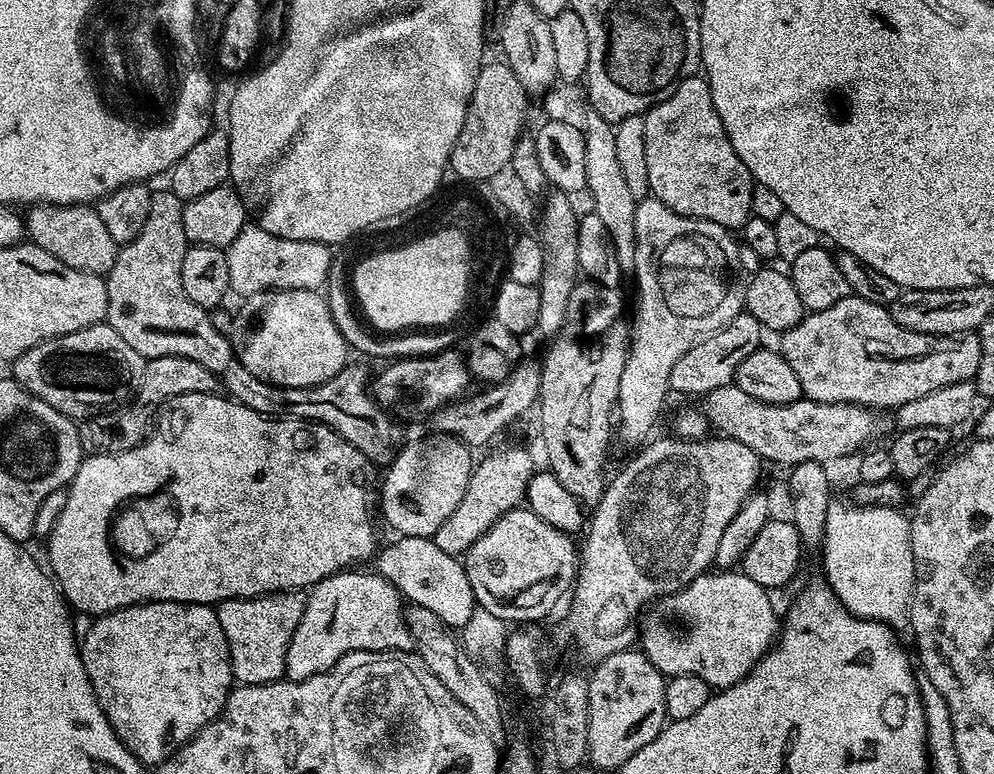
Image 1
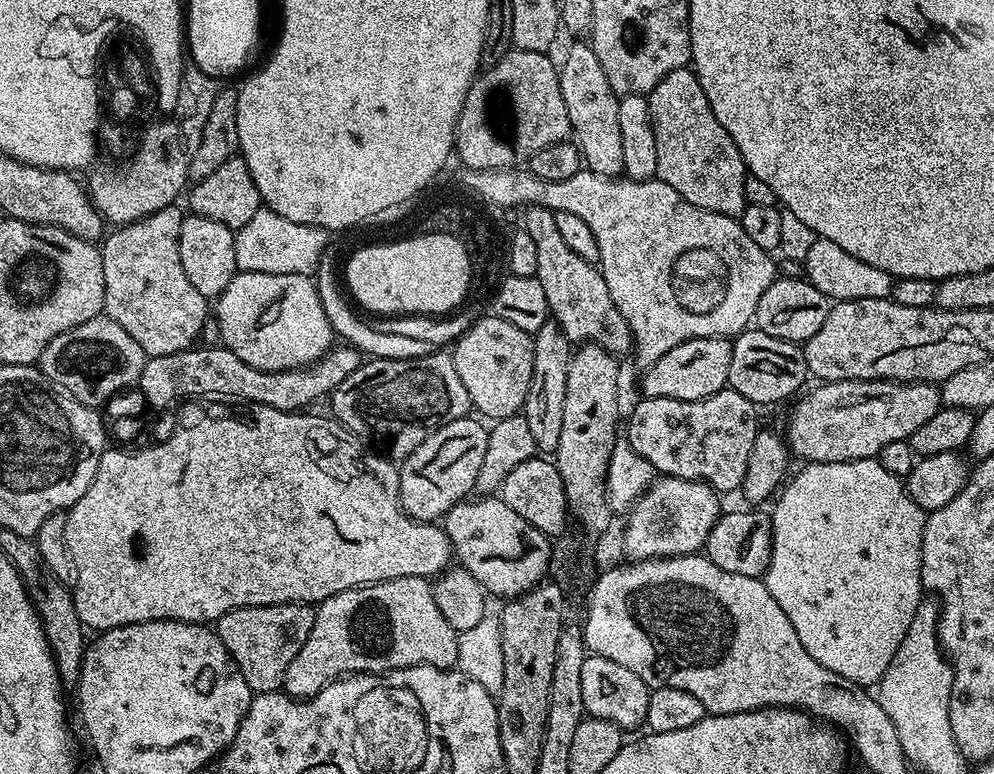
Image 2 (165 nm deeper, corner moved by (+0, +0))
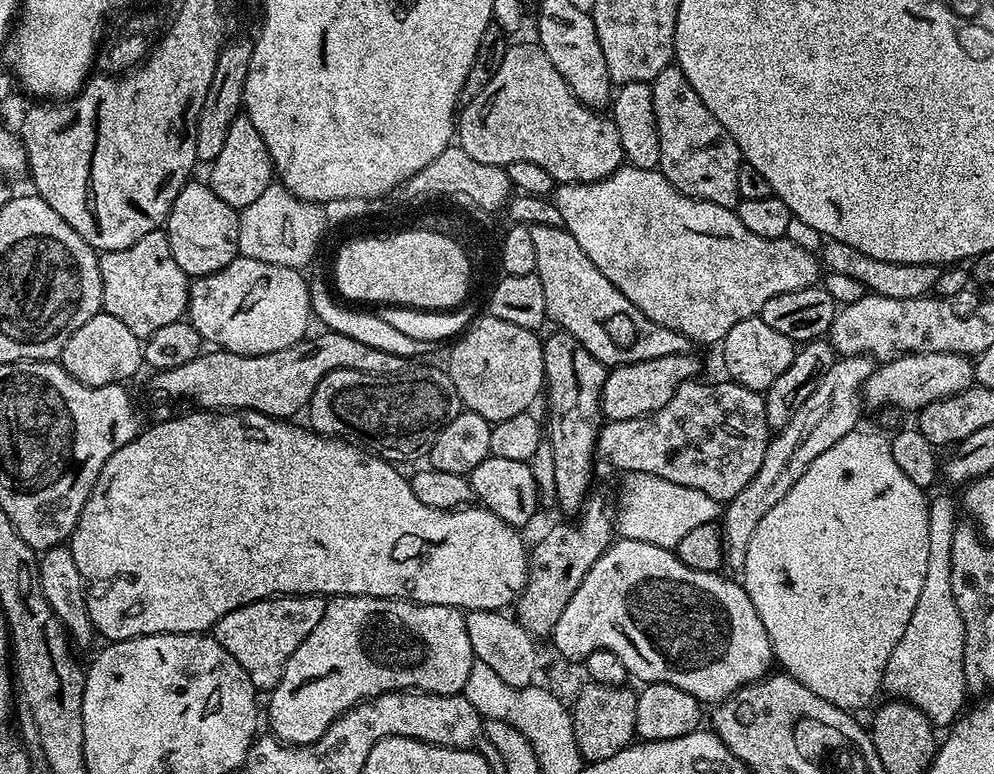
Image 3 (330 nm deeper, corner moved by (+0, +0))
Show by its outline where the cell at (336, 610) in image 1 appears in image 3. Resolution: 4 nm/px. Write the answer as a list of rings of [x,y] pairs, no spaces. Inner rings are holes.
[[[333,596],[328,600],[326,614],[322,614],[318,626],[306,634],[302,646],[290,654],[290,662],[286,662],[286,670],[282,670],[282,678],[278,686],[273,688],[268,700],[268,724],[271,735],[284,744],[313,744],[326,734],[326,730],[333,724],[343,712],[348,712],[358,704],[363,704],[366,700],[372,700],[375,696],[380,696],[383,692],[402,692],[405,690],[415,690],[417,692],[433,692],[443,696],[455,696],[463,693],[470,677],[474,655],[471,650],[469,635],[465,622],[465,613],[459,608],[450,606],[438,606],[437,604],[413,604],[411,600],[387,600],[377,596]]]

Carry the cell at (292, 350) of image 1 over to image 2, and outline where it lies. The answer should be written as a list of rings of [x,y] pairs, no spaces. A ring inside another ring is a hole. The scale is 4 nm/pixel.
[[[237,271],[236,277],[214,304],[214,315],[220,327],[223,347],[229,348],[246,366],[267,372],[305,368],[328,353],[333,347],[334,333],[312,276],[302,274],[262,274]]]

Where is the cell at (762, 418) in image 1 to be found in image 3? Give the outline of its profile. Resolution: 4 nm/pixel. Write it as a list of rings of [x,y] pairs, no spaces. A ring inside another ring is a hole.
[[[909,352],[895,360],[883,361],[870,374],[864,384],[862,400],[872,408],[901,408],[904,412],[915,414],[921,408],[930,406],[942,398],[962,394],[962,390],[973,387],[976,378],[976,365],[962,354],[949,352]]]

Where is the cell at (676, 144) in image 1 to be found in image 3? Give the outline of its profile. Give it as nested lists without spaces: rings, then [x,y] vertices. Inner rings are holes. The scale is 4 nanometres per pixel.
[[[663,68],[650,83],[662,146],[659,172],[682,194],[693,196],[695,200],[714,202],[714,206],[735,209],[741,201],[738,170],[742,157],[726,126],[706,110],[702,98],[694,94],[694,86],[686,82],[686,74],[682,74],[680,68]]]

